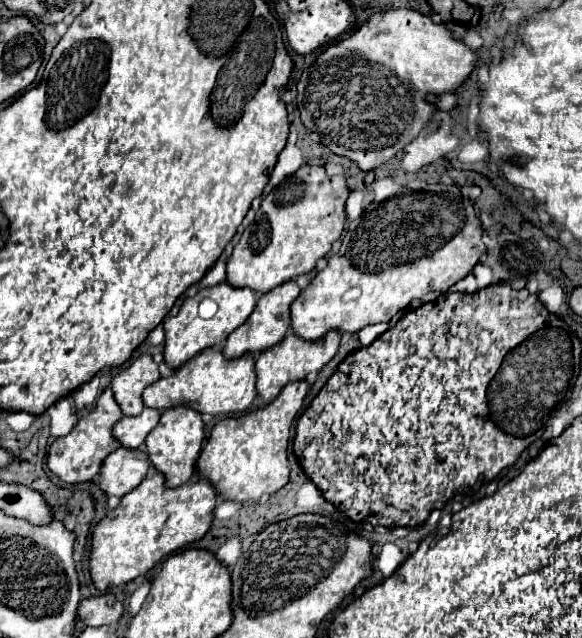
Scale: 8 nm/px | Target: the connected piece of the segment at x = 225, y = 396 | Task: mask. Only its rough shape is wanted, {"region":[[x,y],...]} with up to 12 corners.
{"region":[[205,348],[143,392],[145,406],[239,414],[255,356]]}

